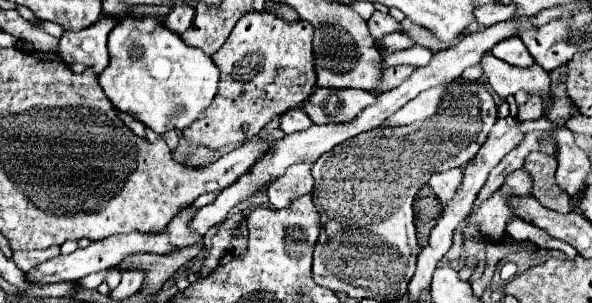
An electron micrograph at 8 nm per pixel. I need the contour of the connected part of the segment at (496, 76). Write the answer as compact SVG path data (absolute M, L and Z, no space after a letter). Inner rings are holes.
M491 53L483 55L481 65L483 65L483 73L489 85L501 99L515 95L521 89L529 95L537 93L543 99L543 109L545 111L551 109L551 103L553 103L551 101L551 77L539 65L533 65L529 69L519 69L493 57Z

